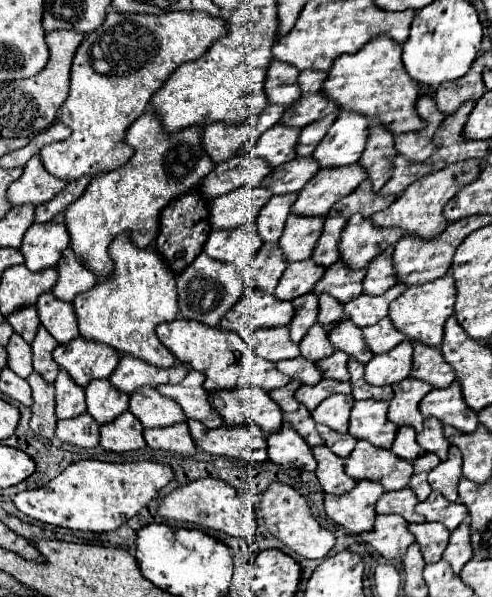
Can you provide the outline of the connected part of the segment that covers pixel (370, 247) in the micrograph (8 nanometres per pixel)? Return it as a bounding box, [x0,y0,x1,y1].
[338,214,402,270]

